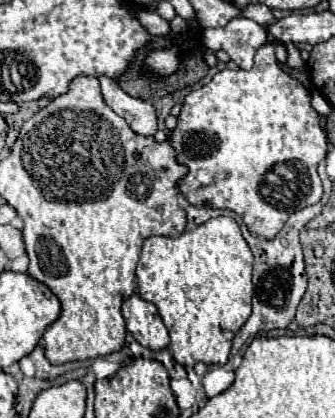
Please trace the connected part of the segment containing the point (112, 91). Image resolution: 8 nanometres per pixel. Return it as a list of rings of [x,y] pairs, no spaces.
[[[100,76],[100,86],[106,104],[126,122],[132,126],[136,134],[142,136],[154,136],[158,132],[158,122],[156,122],[156,108],[150,102],[144,102],[140,98],[128,96],[114,78]]]

